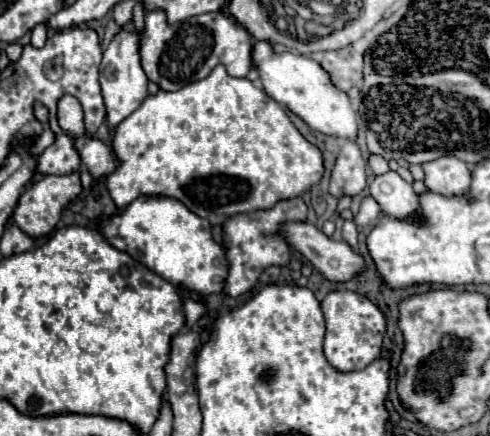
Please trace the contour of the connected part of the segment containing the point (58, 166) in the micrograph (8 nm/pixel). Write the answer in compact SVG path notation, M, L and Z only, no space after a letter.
M56 116L48 120L50 128L54 132L54 142L44 150L44 154L36 160L36 172L42 176L48 174L66 174L74 172L80 166L80 156L74 150L74 144L70 136L66 136L56 122Z

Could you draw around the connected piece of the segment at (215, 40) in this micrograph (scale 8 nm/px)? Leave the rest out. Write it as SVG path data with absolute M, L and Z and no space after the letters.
M154 10L154 12L146 12L146 26L140 36L140 50L138 52L140 52L142 70L146 72L148 80L158 84L160 90L176 92L192 82L204 80L218 64L224 64L230 76L246 76L252 68L252 60L250 60L252 44L254 44L254 36L226 10L192 16L190 20L184 20L182 24L172 24L172 26L166 24L166 14L162 10Z

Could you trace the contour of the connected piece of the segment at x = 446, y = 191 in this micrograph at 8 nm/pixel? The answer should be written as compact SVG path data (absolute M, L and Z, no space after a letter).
M454 156L438 158L430 164L422 164L426 172L426 186L430 192L442 196L466 196L470 192L472 170L462 160L454 160Z

